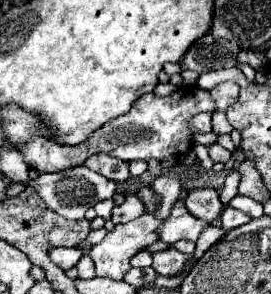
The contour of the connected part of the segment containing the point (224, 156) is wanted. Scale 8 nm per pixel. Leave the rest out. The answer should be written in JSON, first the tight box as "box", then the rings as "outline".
{"box":[208,144,232,163],"outline":[[[214,144],[208,148],[208,154],[213,160],[213,163],[227,163],[227,161],[230,160],[232,157],[232,153],[228,151],[227,149],[223,148],[219,144]]]}

